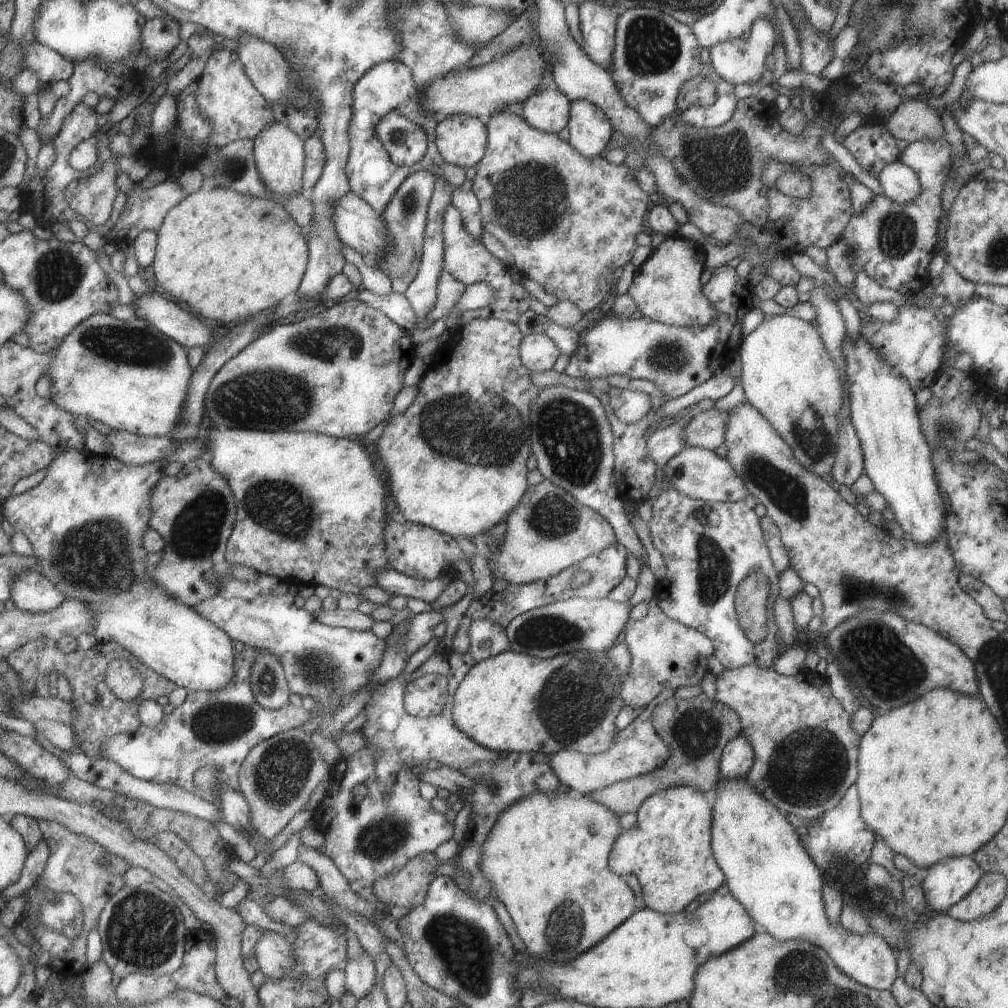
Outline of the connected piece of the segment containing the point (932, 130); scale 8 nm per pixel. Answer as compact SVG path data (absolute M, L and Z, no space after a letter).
M903 97L897 108L886 118L885 126L894 139L900 138L907 143L944 136L939 110L932 108L923 97Z

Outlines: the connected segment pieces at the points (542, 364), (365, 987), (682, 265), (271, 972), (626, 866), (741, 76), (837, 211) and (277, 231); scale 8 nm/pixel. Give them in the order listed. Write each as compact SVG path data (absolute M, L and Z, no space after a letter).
M544 331L524 335L519 345L521 362L531 372L551 369L559 354L559 349Z
M363 951L356 958L348 959L343 968L345 988L357 1001L370 993L375 985L374 959Z
M673 234L651 248L651 254L633 275L627 294L639 310L638 315L655 322L690 327L710 323L716 312L713 303L705 298L699 280L705 266L704 248L689 239Z
M263 931L255 943L254 957L265 977L284 977L293 967L286 937L275 931Z
M689 785L670 786L653 793L636 810L636 823L615 839L608 854L609 870L618 873L631 872L640 884L644 905L660 913L680 913L699 894L712 894L723 884L723 871L715 862L710 845L712 807L702 792Z
M771 38L716 42L708 48L710 65L724 81L732 85L751 84L767 69L766 56L771 54L771 42Z
M823 165L798 166L796 170L810 180L810 191L806 197L787 196L776 186L768 188L768 208L766 229L772 233L781 252L789 256L803 253L809 245L825 250L833 242L840 240L843 229L852 215L849 189L845 181L839 180L837 172Z
M203 183L197 191L185 195L175 206L172 206L163 217L163 222L157 230L156 247L154 252L153 278L155 284L163 288L169 296L177 302L187 304L201 320L216 320L217 323L233 322L233 320L248 319L256 312L275 306L291 292L296 292L301 277L308 261L307 238L302 233L302 228L290 217L290 214L273 198L259 198L247 196L230 188L217 187Z

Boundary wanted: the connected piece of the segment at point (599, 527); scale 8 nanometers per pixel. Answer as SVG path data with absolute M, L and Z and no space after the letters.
M543 479L535 485L529 485L518 504L504 518L506 528L502 541L488 556L488 569L493 580L507 581L512 585L524 585L539 579L556 575L565 567L577 564L582 558L603 550L603 547L616 542L612 526L598 512L577 502L571 494L550 480Z

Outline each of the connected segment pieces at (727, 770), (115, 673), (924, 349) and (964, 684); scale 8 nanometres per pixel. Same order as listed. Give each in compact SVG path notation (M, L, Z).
M741 734L737 735L723 747L718 764L719 777L728 779L745 776L752 767L753 757L748 740Z
M124 658L111 659L106 666L105 684L122 701L137 700L142 689L139 671Z
M899 307L899 315L890 323L872 318L871 323L860 323L859 331L879 352L897 373L905 377L911 390L931 387L939 376L942 354L941 346L946 338L947 317L939 307Z
M863 609L835 625L821 641L861 700L875 713L899 708L919 698L928 688L936 689L939 686L957 693L977 695L977 679L972 662L961 649L925 625L900 617L899 613Z

